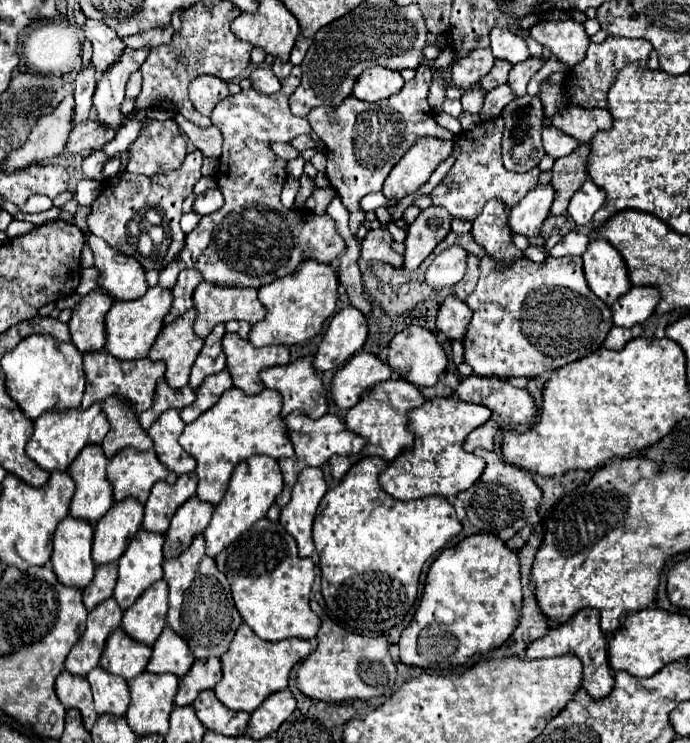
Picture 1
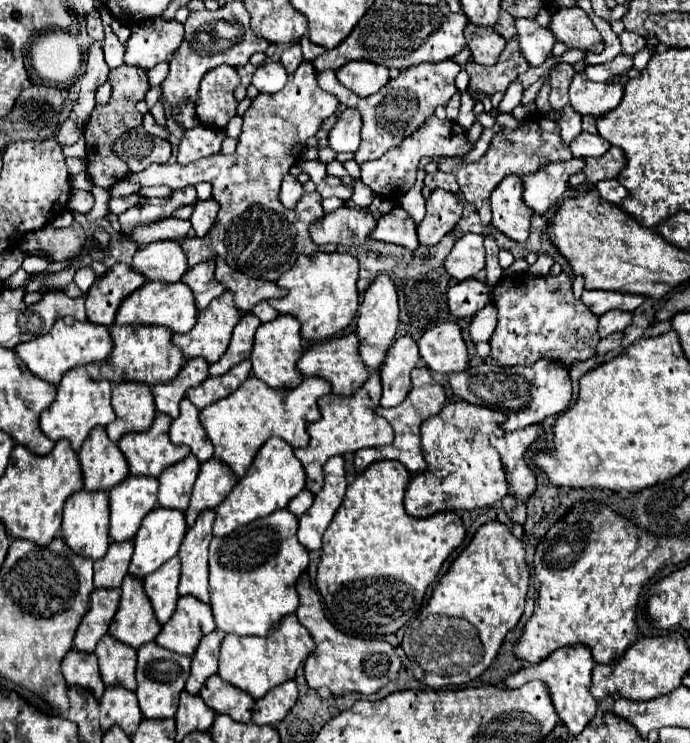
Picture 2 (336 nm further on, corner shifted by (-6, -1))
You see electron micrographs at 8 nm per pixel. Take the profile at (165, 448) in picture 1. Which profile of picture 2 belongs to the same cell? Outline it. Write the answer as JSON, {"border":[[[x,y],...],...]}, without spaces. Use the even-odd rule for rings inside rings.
{"border":[[[188,397],[182,399],[180,415],[170,425],[170,441],[176,445],[188,445],[200,463],[214,455],[214,445],[200,425],[198,409],[190,403]]]}

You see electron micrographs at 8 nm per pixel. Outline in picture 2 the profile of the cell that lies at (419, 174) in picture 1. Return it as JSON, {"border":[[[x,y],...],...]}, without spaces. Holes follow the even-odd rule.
{"border":[[[436,115],[430,117],[430,121],[426,121],[426,125],[420,125],[410,137],[406,137],[402,141],[402,145],[390,149],[386,155],[382,155],[382,159],[378,161],[368,161],[360,165],[360,181],[364,185],[368,185],[376,195],[380,197],[398,197],[400,193],[406,193],[414,181],[416,181],[416,169],[422,157],[430,157],[430,159],[438,159],[444,155],[466,155],[472,151],[472,143],[468,141],[468,131],[458,125],[456,121],[448,121],[448,119],[438,119]]]}

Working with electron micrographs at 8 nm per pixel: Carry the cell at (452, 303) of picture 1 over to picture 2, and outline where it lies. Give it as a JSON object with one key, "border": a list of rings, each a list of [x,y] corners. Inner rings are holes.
{"border":[[[478,279],[460,281],[448,289],[448,309],[454,317],[474,317],[484,305],[488,305],[488,285]]]}

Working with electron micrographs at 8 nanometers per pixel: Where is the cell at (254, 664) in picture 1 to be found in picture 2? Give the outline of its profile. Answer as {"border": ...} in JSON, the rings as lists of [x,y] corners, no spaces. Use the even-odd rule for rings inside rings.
{"border":[[[290,613],[282,619],[278,629],[270,629],[266,637],[240,637],[226,635],[220,647],[220,669],[218,675],[236,685],[238,689],[252,695],[252,699],[264,697],[272,687],[294,679],[296,669],[306,661],[306,657],[314,651],[314,639],[310,633],[298,623],[296,615]]]}

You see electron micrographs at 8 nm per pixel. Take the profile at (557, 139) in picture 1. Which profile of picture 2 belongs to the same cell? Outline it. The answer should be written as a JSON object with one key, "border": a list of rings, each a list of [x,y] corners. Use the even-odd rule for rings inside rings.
{"border":[[[580,133],[570,143],[574,157],[602,157],[610,147],[612,147],[610,141],[606,141],[600,135],[590,135],[590,133]]]}

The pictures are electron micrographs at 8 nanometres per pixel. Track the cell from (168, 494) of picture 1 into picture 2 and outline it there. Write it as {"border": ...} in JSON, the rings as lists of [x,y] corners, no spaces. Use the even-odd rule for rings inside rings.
{"border":[[[192,453],[186,459],[178,461],[176,465],[164,469],[164,473],[158,477],[160,481],[158,503],[168,509],[186,511],[198,471],[200,471],[200,461]]]}

